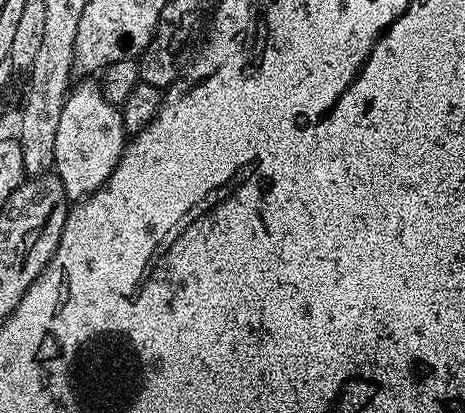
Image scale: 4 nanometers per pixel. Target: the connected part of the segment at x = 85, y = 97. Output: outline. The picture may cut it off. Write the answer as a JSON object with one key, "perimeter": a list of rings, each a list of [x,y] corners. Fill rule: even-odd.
{"perimeter":[[[92,78],[75,85],[68,93],[68,101],[62,106],[62,118],[58,122],[58,134],[54,137],[54,172],[59,176],[69,201],[79,202],[94,193],[114,174],[124,153],[126,133],[121,109],[104,97],[104,89]]]}

